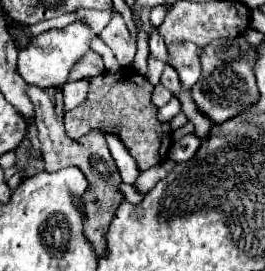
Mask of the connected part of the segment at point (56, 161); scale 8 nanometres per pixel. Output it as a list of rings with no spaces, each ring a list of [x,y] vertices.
[[[30,87],[26,89],[26,93],[30,95],[30,101],[34,103],[34,119],[36,119],[36,127],[38,127],[38,139],[42,143],[42,159],[46,163],[46,171],[52,173],[56,169],[64,169],[64,167],[70,167],[70,165],[76,165],[82,169],[82,173],[86,175],[88,183],[90,183],[90,189],[88,193],[84,195],[84,203],[86,203],[86,237],[92,241],[94,249],[98,255],[104,255],[104,247],[106,247],[106,231],[110,227],[110,221],[114,217],[114,211],[116,207],[124,201],[124,195],[120,193],[120,185],[122,185],[122,179],[120,179],[120,173],[118,173],[118,167],[106,147],[106,141],[102,139],[102,135],[90,135],[90,137],[84,137],[80,141],[74,141],[70,139],[66,133],[64,133],[64,125],[62,121],[58,121],[56,113],[54,113],[54,103],[48,99],[46,91],[42,91],[40,87]]]

